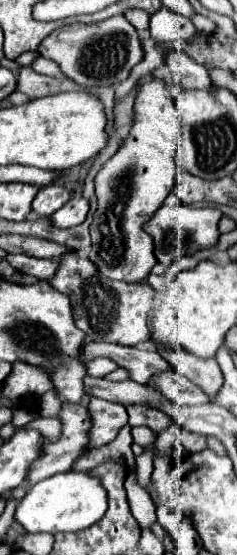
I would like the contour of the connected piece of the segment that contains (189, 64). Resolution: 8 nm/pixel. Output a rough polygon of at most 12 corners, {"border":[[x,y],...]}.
{"border":[[170,50],[165,64],[183,88],[211,86],[203,64],[185,50]]}

